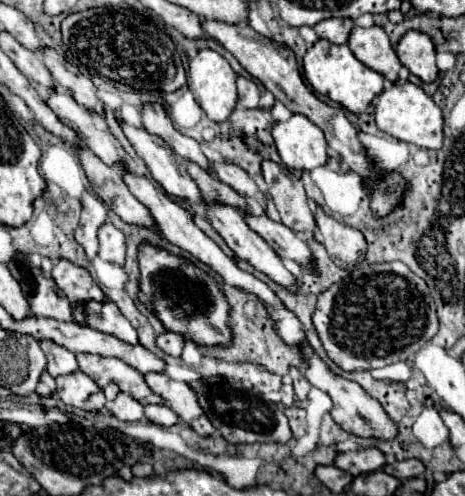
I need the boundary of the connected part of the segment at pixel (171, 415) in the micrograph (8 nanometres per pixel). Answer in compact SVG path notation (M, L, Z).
M145 406L145 418L159 426L173 426L179 422L179 416L167 406Z

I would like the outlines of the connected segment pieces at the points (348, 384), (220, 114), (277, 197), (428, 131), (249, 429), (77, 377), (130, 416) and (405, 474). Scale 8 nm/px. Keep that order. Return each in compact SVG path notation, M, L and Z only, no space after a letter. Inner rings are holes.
M303 348L305 356L307 356L307 368L303 370L305 378L317 386L319 390L327 392L331 398L333 398L333 420L349 434L355 434L355 436L363 436L363 438L377 438L377 440L393 440L397 438L397 424L387 416L387 412L381 408L381 404L377 400L373 400L369 394L363 392L363 388L351 380L345 380L341 376L335 376L327 366L325 362L321 362L311 348Z
M203 48L197 52L195 58L191 58L189 62L189 76L187 76L187 86L193 92L197 104L205 110L205 114L215 120L215 122L223 122L227 120L227 116L231 114L231 110L237 104L237 84L235 84L237 74L233 72L231 64L215 50L211 48Z
M263 160L261 172L267 182L267 194L271 196L281 222L295 232L313 232L315 220L309 210L301 180L273 160Z
M405 82L405 84L393 84L391 88L383 90L377 96L375 104L375 116L377 116L377 126L385 134L391 134L397 140L417 144L421 148L441 148L443 140L443 112L441 108L433 102L431 96L423 92L421 86Z
M193 380L189 386L195 390L197 400L203 412L209 416L211 424L221 432L227 442L233 444L253 444L253 442L287 442L291 430L285 414L277 404L277 422L275 422L275 402L267 402L257 396L251 388L245 388L237 380Z
M79 370L67 376L59 376L55 382L59 398L69 406L77 406L89 412L101 412L107 404L103 390Z
M119 392L119 396L111 406L111 414L123 422L137 422L143 420L143 406L137 400L133 400L129 394Z
M401 460L401 462L393 462L393 464L385 464L383 470L399 480L407 480L413 476L421 476L425 472L425 466L419 460Z

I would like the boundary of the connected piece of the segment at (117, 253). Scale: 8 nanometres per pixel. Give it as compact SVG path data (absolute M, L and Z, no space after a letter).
M111 222L99 228L99 258L125 266L125 236Z

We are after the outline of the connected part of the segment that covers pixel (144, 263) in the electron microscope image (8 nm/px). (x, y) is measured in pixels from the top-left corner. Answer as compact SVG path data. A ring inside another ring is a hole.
M141 244L139 246L139 300L153 310L159 322L167 332L177 332L185 340L195 342L197 346L215 346L219 344L211 324L225 324L225 346L231 344L233 332L229 328L231 304L225 292L219 288L217 280L197 264L175 256L163 248Z

